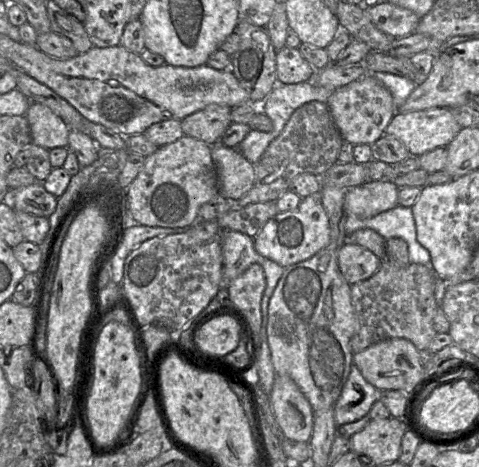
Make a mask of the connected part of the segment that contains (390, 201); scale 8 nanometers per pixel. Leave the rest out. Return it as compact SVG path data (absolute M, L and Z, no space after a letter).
M368 181L346 189L346 213L359 218L371 218L395 208L398 204L398 186L391 181Z

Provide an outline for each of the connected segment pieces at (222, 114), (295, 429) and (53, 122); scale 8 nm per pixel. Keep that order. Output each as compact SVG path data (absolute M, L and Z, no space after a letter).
M210 104L181 120L183 134L204 141L205 143L212 146L219 142L225 130L232 123L230 118L231 111L232 108L227 105Z
M276 375L270 401L284 437L292 441L309 442L314 412L296 383L288 376Z
M31 102L25 117L33 144L48 150L67 147L70 128L50 108L38 102Z

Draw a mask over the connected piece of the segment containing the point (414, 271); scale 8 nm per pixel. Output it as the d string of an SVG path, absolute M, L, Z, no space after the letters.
M382 260L378 271L370 278L351 285L351 300L357 319L357 331L350 340L353 354L361 352L378 341L391 338L405 338L419 350L427 350L437 332L434 316L437 310L435 298L438 277L433 267L410 263L407 267L397 267L389 260Z

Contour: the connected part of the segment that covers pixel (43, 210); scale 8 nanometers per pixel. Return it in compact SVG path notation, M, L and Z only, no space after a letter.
M36 181L28 186L9 189L3 202L15 211L49 218L56 210L57 199L45 190L43 182Z

